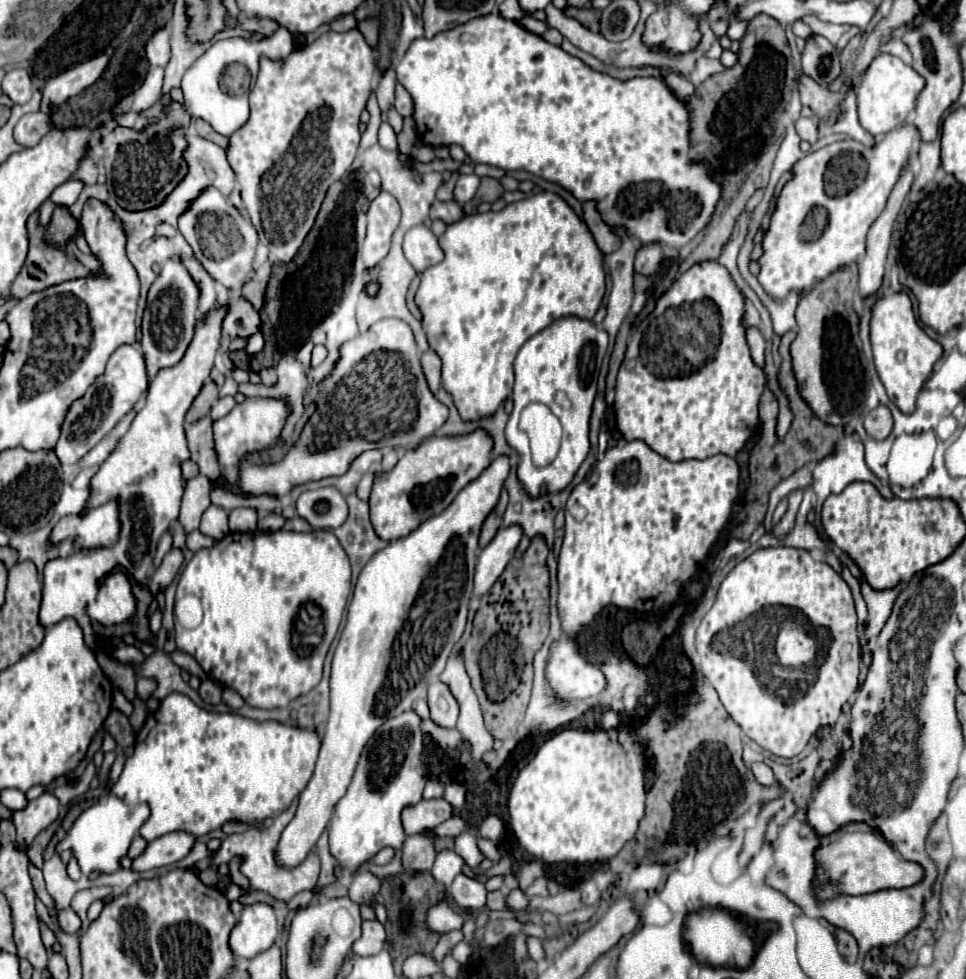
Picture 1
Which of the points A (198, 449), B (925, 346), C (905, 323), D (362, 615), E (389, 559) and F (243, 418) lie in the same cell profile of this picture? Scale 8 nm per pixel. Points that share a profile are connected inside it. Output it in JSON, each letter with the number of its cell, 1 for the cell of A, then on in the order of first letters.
{"A":1,"B":2,"C":2,"D":3,"E":3,"F":4}

